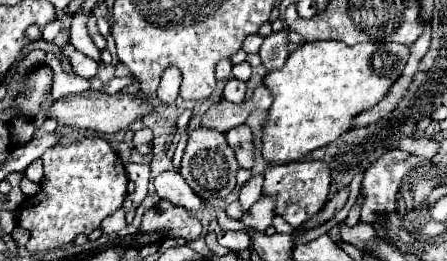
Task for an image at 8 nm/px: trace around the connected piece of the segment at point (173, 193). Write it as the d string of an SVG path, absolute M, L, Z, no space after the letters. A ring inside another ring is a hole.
M175 170L161 173L155 178L154 184L161 198L167 198L173 204L189 208L189 212L199 212L199 210L205 208L203 200L189 188L185 178ZM165 174L169 174L169 178L163 178Z

